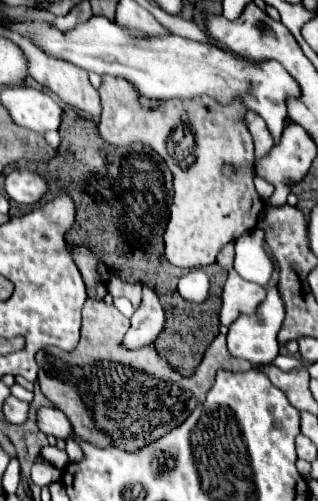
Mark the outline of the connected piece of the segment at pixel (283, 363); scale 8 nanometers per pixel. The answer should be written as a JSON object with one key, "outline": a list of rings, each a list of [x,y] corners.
{"outline":[[[280,354],[276,360],[272,360],[272,362],[266,364],[266,366],[276,366],[276,368],[280,368],[280,370],[290,370],[290,368],[298,368],[300,362],[298,362],[296,358],[292,358],[290,354]]]}

